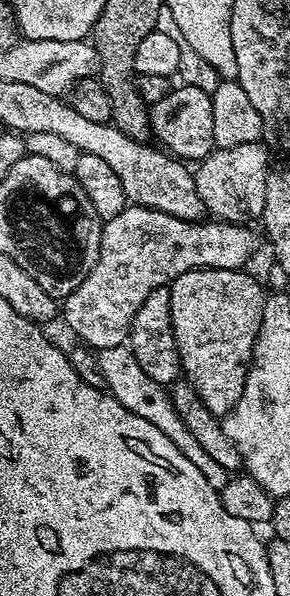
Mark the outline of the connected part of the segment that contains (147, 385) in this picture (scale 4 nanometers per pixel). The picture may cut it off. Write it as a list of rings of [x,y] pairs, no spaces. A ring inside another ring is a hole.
[[[127,344],[117,345],[116,347],[104,348],[97,352],[98,362],[100,363],[100,371],[104,374],[107,392],[113,395],[122,407],[128,408],[134,415],[139,415],[142,419],[148,419],[148,423],[152,423],[157,430],[164,432],[168,437],[180,448],[181,454],[187,456],[207,480],[214,490],[221,492],[224,484],[230,474],[226,469],[220,466],[212,455],[205,454],[204,447],[193,438],[188,427],[183,423],[183,420],[176,415],[175,409],[171,405],[167,390],[152,379],[148,379],[143,370],[141,370],[136,357],[129,349]]]

